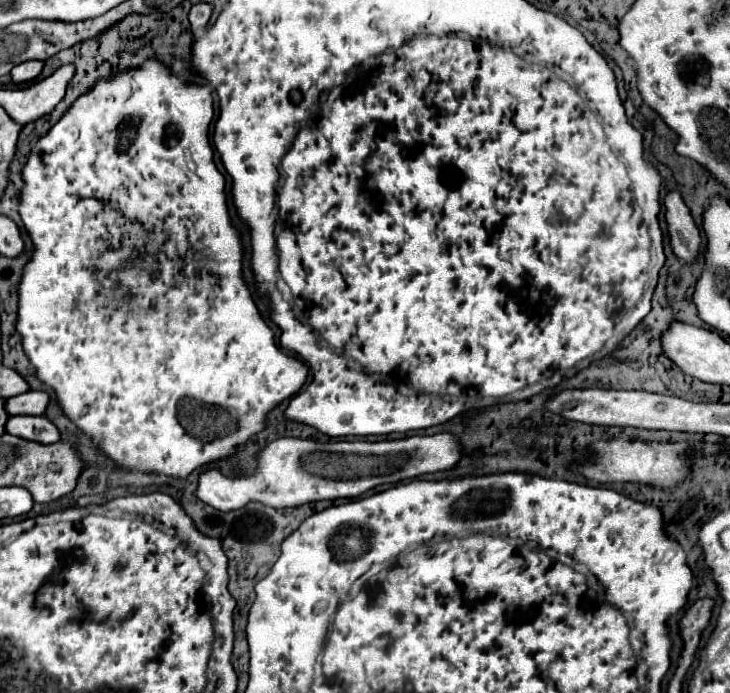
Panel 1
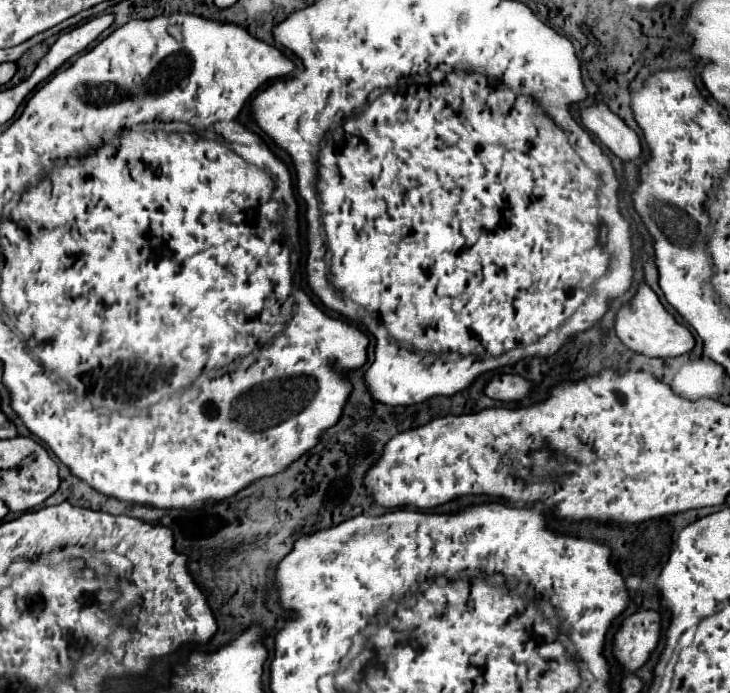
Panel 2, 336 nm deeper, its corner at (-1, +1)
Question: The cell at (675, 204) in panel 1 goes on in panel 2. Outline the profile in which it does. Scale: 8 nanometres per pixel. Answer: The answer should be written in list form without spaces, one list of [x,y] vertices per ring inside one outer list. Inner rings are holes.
[[[604,103],[582,107],[580,119],[588,131],[592,131],[616,157],[624,161],[636,161],[642,157],[638,135]]]

